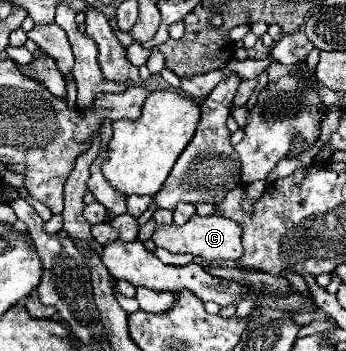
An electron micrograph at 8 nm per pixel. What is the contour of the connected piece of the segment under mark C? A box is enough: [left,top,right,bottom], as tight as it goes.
[151,215,243,259]

